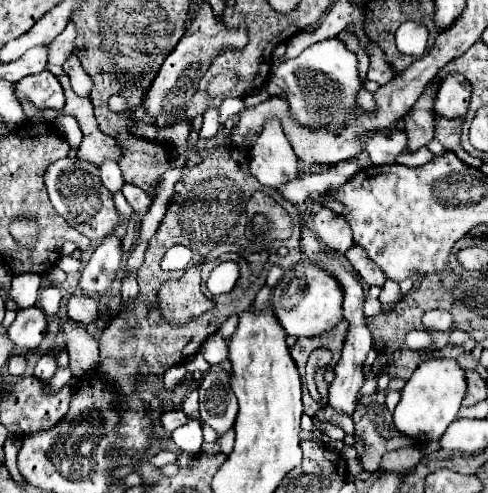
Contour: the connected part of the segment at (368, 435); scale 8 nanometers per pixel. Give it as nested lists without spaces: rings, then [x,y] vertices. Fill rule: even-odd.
[[[377,390],[369,396],[363,396],[357,402],[353,422],[355,422],[355,444],[353,446],[359,454],[359,462],[361,462],[363,470],[367,470],[367,472],[377,472],[377,468],[381,464],[381,456],[385,452],[411,446],[411,442],[407,438],[403,438],[395,428],[391,428],[391,414],[385,408],[385,390]]]

